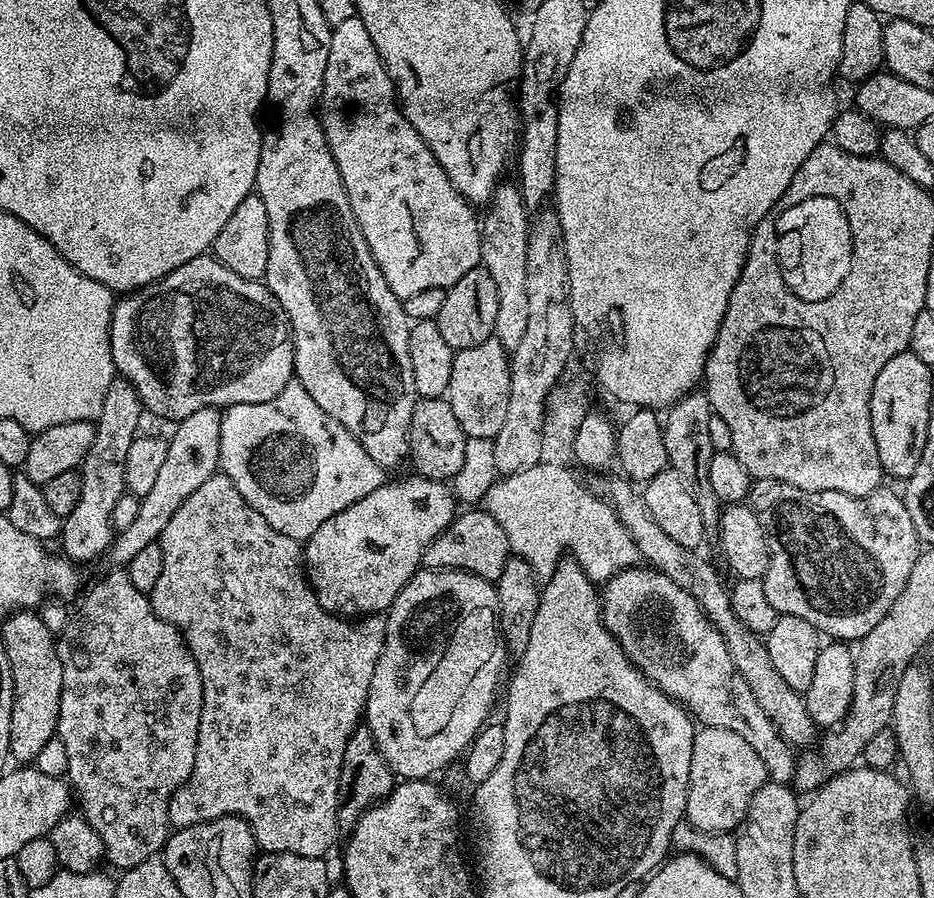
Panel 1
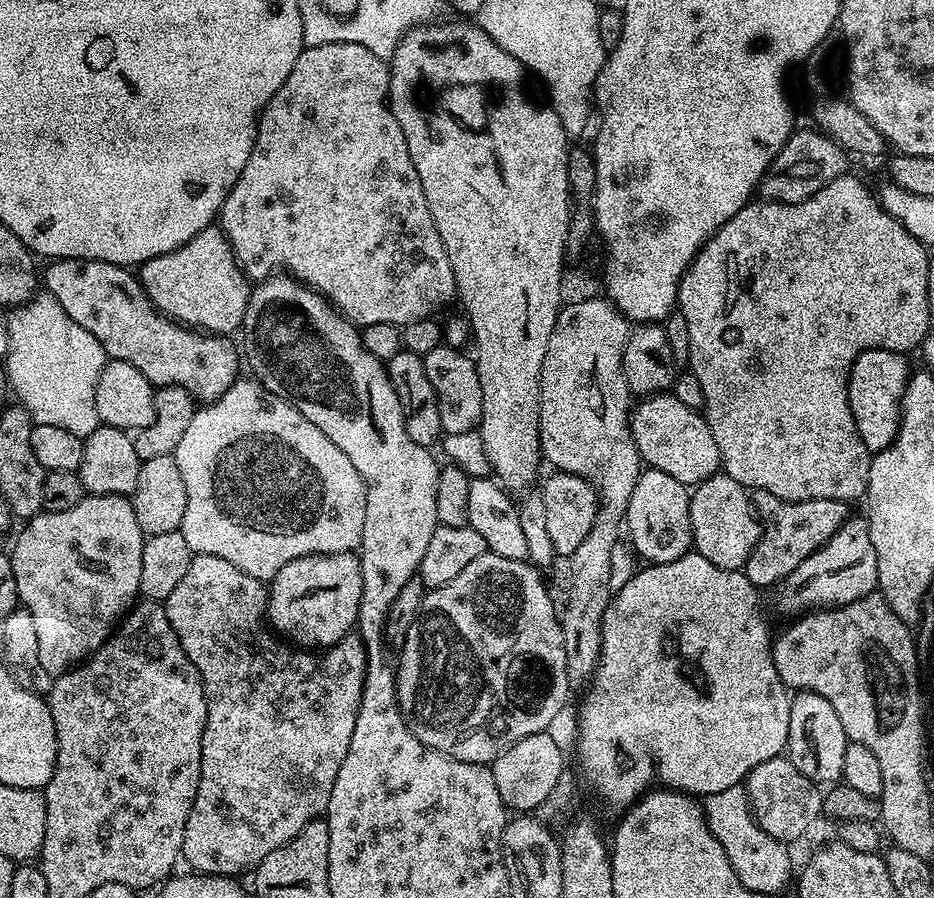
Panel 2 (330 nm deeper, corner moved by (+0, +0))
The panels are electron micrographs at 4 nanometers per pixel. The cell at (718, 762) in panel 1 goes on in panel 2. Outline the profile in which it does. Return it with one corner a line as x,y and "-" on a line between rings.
781,754
754,766
746,781
748,797
754,818
770,838
793,842
808,832
808,827
822,812
822,792
814,781
806,778
798,766
791,764
787,755

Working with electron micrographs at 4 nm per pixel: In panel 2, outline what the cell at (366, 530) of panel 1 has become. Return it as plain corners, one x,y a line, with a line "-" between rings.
339,552
294,558
294,562
286,562
286,566
278,570
267,590
266,619
281,637
308,650
331,648
356,628
358,606
362,602
359,555
356,552

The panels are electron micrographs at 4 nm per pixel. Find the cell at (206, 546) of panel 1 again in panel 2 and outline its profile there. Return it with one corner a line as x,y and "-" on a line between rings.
214,554
193,555
190,570
182,577
182,582
174,586
173,592
163,601
166,618
170,618
170,626
174,626
174,634
178,634
178,642
182,642
182,650
186,650
186,658
194,662
198,674
204,683
206,694
206,726
202,734
202,762
200,763
200,781
198,794
194,798
194,806
190,810
190,818
186,818
186,830
182,838
182,860
188,863
193,873
205,876
239,877
239,872
251,873
266,858
266,854
278,850
278,846
286,846
290,838
302,830
310,821
323,817
328,810
330,790
334,790
334,778
338,778
338,769
342,766
342,758
350,750
350,738
354,735
354,722
358,719
358,706
362,698
362,690
366,682
366,666
368,655
366,646
359,635
343,636
331,648
323,650
301,650
291,643
274,635
266,617
268,614
268,590
265,581
250,578
238,566
226,562
226,558
218,558

